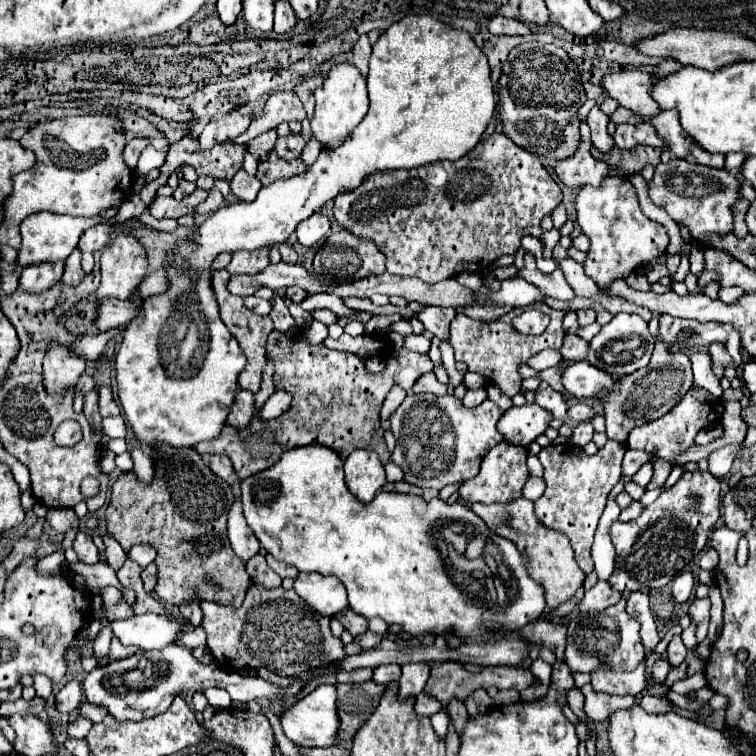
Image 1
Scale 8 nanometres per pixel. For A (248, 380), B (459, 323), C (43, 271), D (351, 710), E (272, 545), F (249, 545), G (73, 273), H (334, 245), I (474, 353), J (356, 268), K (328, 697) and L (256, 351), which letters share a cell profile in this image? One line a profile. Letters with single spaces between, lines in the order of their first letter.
A L
B I
C
D
E
F
G
H J
K

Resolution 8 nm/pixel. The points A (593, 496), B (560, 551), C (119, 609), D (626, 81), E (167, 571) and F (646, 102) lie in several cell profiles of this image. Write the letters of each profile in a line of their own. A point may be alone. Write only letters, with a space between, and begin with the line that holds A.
A
B
C
D F
E

